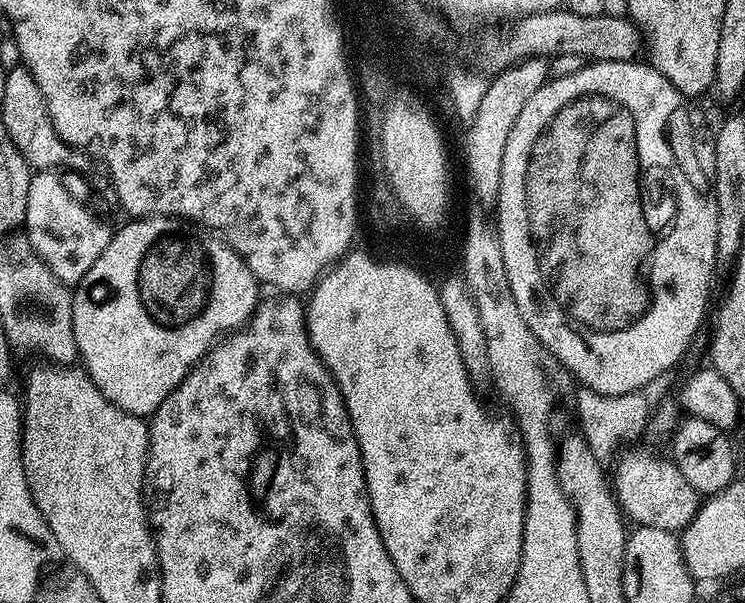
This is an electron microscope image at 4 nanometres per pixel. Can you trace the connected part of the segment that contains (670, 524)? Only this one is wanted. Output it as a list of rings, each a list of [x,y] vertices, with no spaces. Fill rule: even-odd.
[[[634,447],[621,451],[614,464],[614,495],[620,511],[633,525],[683,533],[684,527],[701,506],[700,493],[694,490],[694,486],[690,486],[690,482],[686,482],[686,478],[682,478],[682,470],[678,470],[671,459],[664,457],[663,460],[644,448]]]

